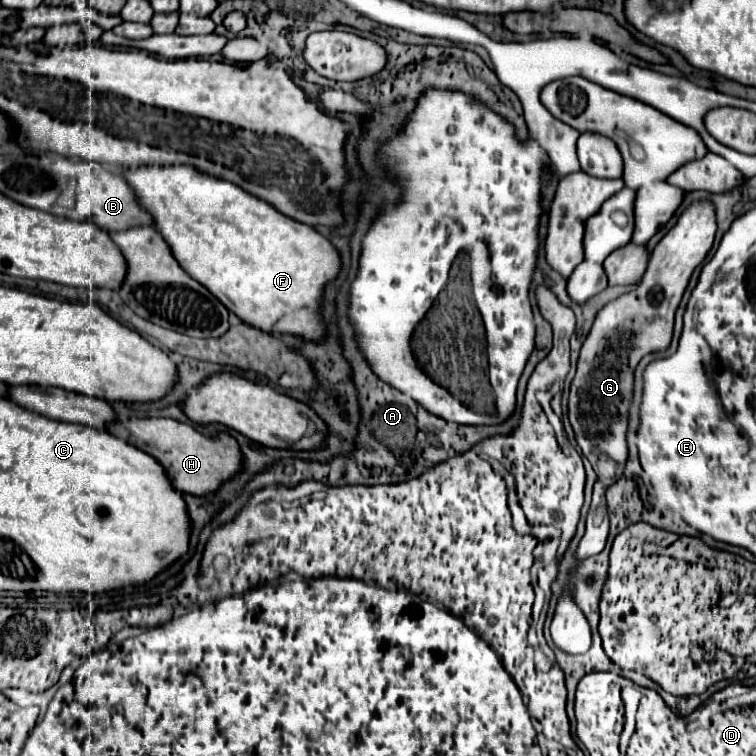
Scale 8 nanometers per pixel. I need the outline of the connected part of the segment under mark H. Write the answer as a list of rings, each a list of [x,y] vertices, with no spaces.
[[[155,417],[155,419],[123,419],[121,423],[115,423],[109,427],[113,435],[117,431],[125,431],[125,437],[131,445],[147,451],[153,455],[169,473],[173,479],[173,485],[191,495],[211,495],[215,493],[225,481],[233,479],[243,469],[243,453],[239,449],[239,443],[223,433],[215,439],[209,439],[195,431],[191,425],[179,423],[175,419]]]

